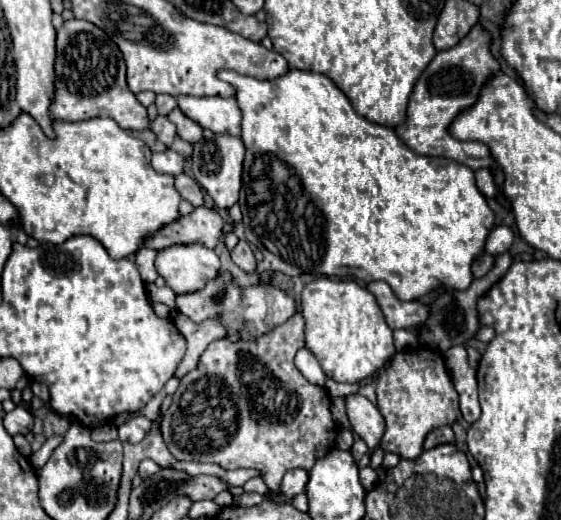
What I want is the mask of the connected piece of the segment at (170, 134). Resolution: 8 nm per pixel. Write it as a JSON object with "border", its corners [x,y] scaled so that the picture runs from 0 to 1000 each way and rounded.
{"border":[[[280,221],[273,233],[269,233],[269,252],[280,260],[280,267],[287,275],[294,275],[298,283],[308,275],[308,263],[312,263],[312,240],[294,225],[294,221]]]}

